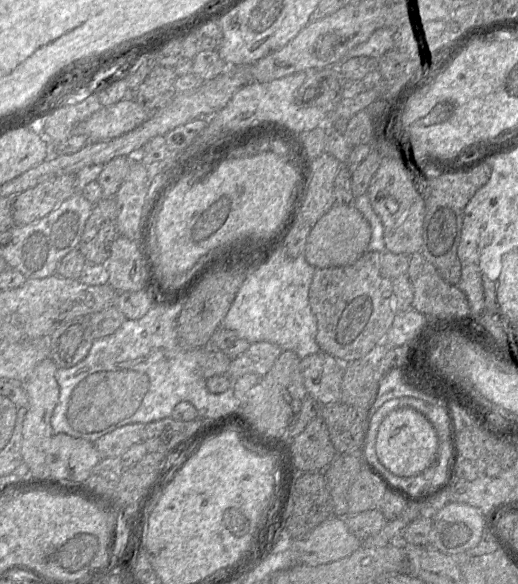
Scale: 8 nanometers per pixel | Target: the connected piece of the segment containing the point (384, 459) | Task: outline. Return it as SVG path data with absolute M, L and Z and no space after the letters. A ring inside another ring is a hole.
M410 407L391 411L378 428L375 451L380 463L393 475L408 478L425 471L436 459L438 436L429 420Z

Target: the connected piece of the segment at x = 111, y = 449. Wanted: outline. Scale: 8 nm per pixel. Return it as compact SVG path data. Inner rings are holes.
M131 423L101 436L94 445L102 458L121 457L132 445L141 443L145 424Z

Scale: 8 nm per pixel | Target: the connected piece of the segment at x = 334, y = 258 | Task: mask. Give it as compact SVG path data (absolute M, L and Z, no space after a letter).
M333 204L311 227L303 254L316 269L349 266L367 251L370 237L369 223L353 205Z

